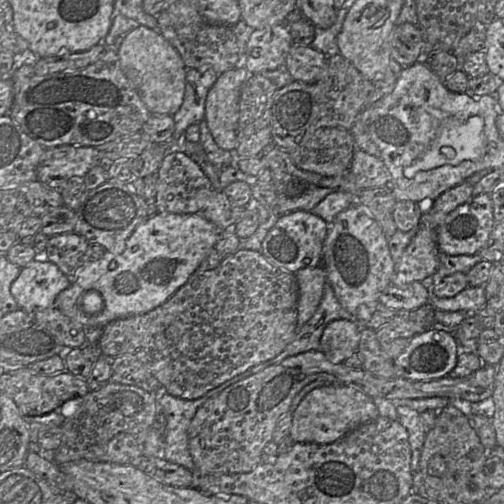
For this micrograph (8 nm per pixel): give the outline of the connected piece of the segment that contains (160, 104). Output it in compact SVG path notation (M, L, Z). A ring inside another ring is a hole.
M138 25L124 35L117 51L119 63L152 115L173 116L181 107L187 68L177 50L157 29Z

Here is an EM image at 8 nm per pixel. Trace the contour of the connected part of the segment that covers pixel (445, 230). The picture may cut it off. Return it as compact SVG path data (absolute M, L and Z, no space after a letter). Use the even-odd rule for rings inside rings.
M490 195L473 196L438 225L439 250L452 256L474 255L487 244L495 225Z

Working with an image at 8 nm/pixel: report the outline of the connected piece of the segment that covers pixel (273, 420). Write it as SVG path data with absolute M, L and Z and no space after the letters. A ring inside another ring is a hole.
M314 350L286 358L279 364L270 366L261 372L241 380L224 389L215 397L206 401L198 408L189 426L189 451L199 475L236 474L252 471L262 462L261 454L265 446L273 441L273 433L280 418L285 415L291 406L294 397L309 383L321 380L335 380L334 384L352 386L365 393L372 399L384 398L392 402L404 399L426 399L433 397L448 398L451 403L480 402L492 397L495 386L497 366L485 364L462 378L446 376L432 381L411 381L403 377L392 379L379 378L364 369L351 369L341 364L331 363L322 351Z

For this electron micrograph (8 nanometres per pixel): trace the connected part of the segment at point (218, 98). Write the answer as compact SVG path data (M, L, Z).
M245 67L227 70L207 94L204 121L216 144L224 150L234 152L237 147L240 92L249 75Z

